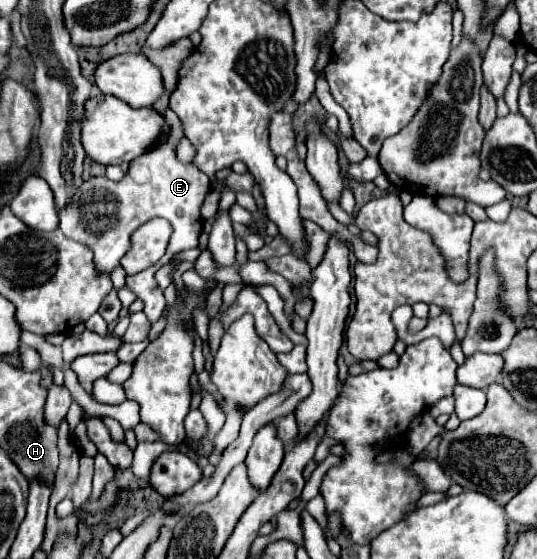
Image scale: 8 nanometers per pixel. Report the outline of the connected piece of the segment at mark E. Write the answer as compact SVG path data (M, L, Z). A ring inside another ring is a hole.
M170 108L164 112L164 116L168 122L166 134L146 154L130 162L130 168L120 182L112 182L108 178L92 178L80 186L80 190L74 194L72 204L60 210L60 230L64 232L64 236L90 246L94 252L96 272L108 276L114 268L120 266L120 258L130 248L130 234L140 224L156 216L166 218L172 224L174 232L168 242L168 250L158 262L158 266L150 266L140 274L126 276L128 290L132 290L140 300L144 300L144 314L150 322L156 322L166 306L164 294L156 286L154 272L160 266L168 264L174 254L198 246L198 238L202 234L200 206L204 204L204 198L210 190L210 180L204 172L200 172L194 164L184 164L176 158L174 146L182 138L182 126L178 116Z

